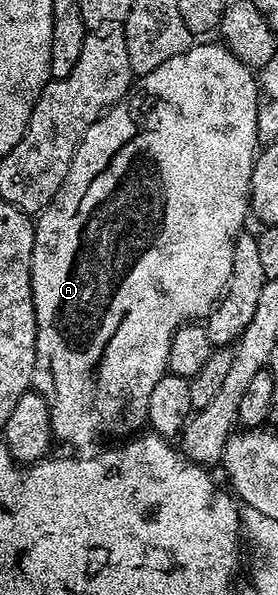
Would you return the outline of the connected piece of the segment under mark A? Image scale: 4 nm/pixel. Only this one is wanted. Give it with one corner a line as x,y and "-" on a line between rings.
195,42
189,51
177,54
177,58
169,58
169,62
161,62
157,70
138,77
127,95
107,109
79,139
69,174
65,174
65,182
61,182
57,194
53,194
49,206
38,213
31,251
31,297
37,322
35,369
31,382
34,391
39,392
49,406
51,431
56,441
72,440
75,444
83,444
98,436
127,438
138,433
142,429
139,427
144,427
149,394
153,394
153,386
157,386
159,379
167,372
169,342
173,334
185,323
206,318
218,304
229,282
229,274
233,270
235,237
244,231
246,224
243,223
249,220
251,171
257,155
257,114
260,103
261,93
256,73
246,68
226,44

